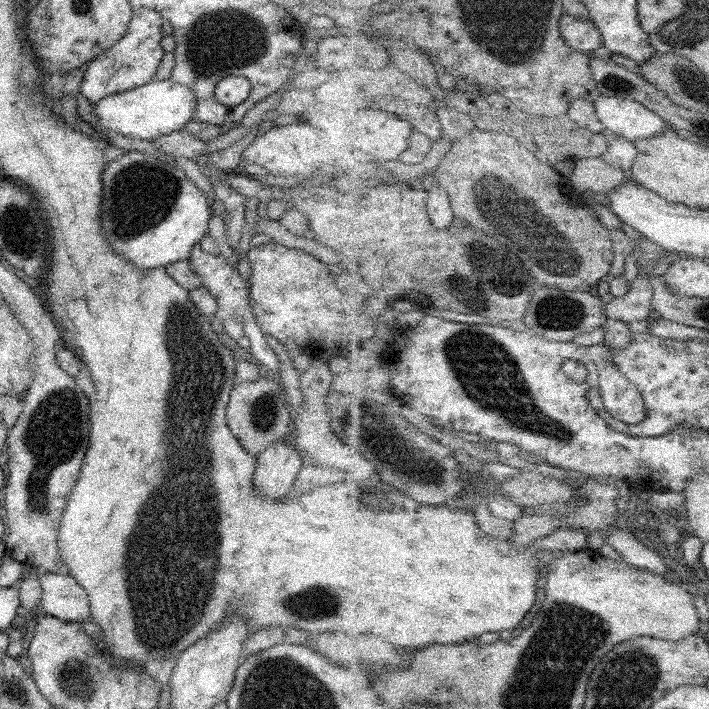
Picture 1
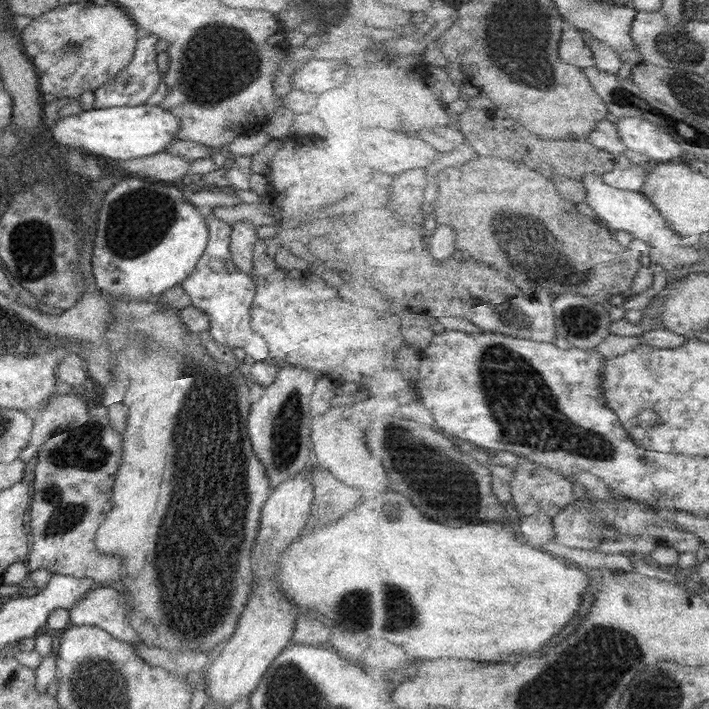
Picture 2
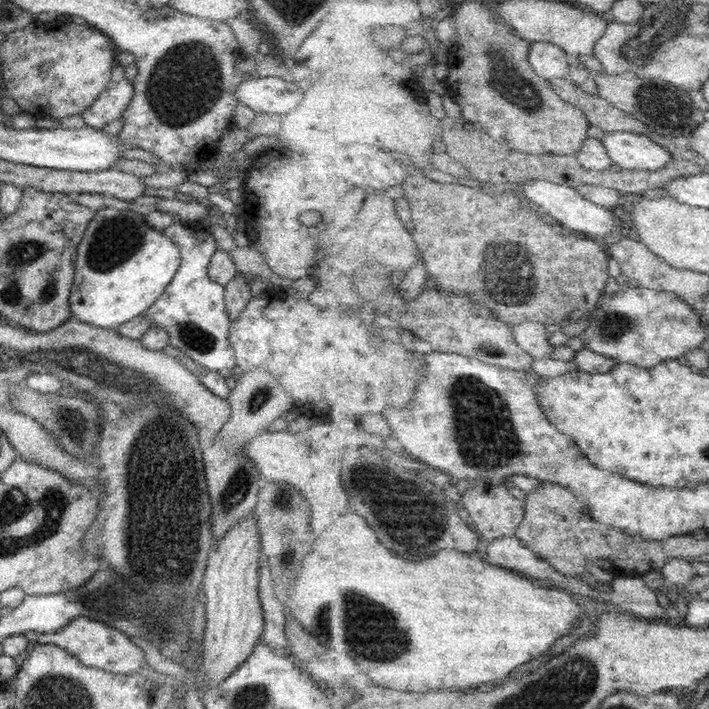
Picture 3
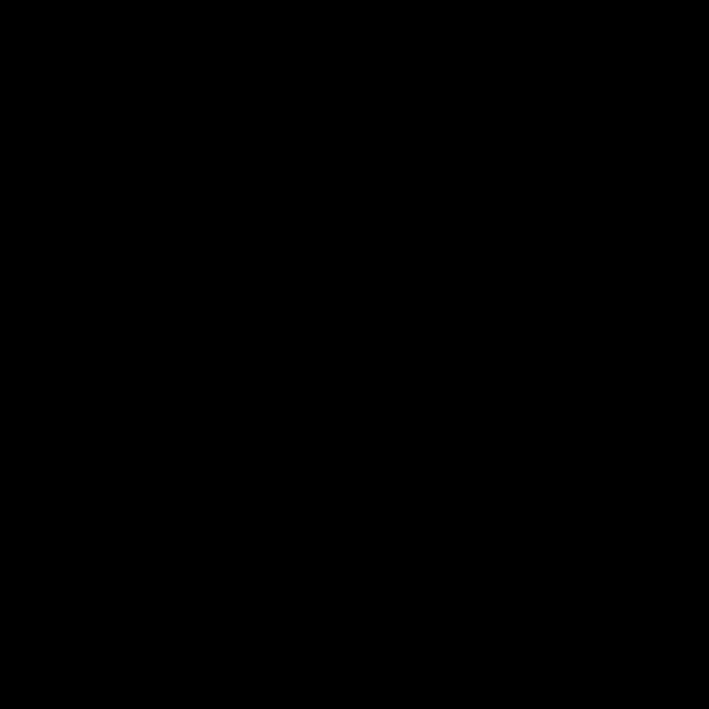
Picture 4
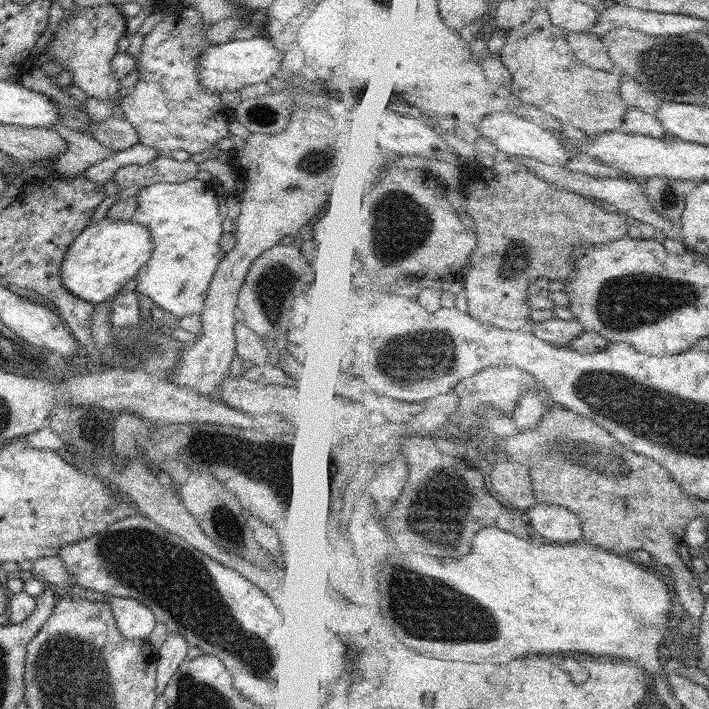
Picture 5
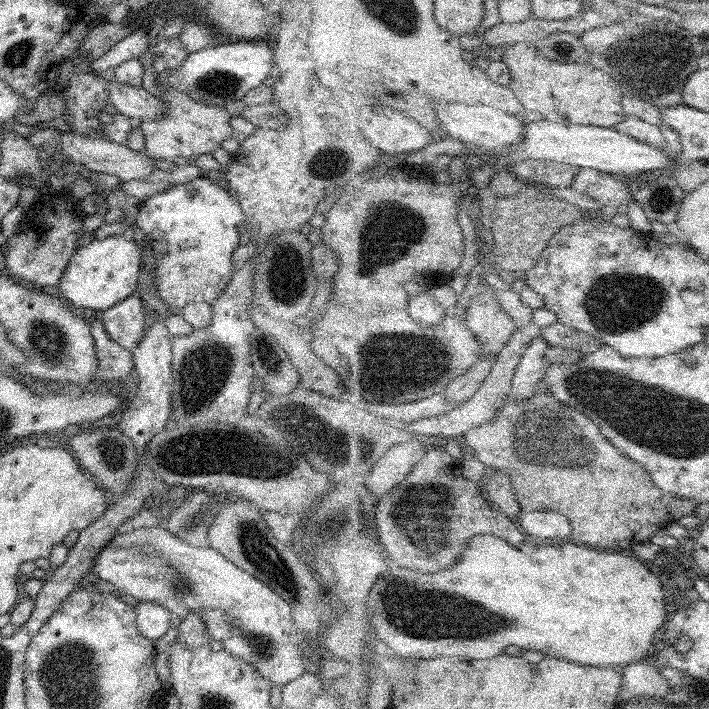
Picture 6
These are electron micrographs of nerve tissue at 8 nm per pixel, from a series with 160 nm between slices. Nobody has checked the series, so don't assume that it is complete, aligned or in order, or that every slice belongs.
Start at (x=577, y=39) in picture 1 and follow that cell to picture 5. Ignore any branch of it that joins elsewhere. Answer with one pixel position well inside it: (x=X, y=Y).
(x=572, y=13)

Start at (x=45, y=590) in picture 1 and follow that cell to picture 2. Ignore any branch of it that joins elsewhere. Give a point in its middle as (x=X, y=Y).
(x=104, y=608)

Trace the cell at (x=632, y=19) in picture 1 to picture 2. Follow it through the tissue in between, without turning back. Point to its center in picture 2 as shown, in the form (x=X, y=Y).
(x=612, y=23)

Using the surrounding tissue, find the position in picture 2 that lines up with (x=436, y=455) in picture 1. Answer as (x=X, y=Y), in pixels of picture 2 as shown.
(x=459, y=467)

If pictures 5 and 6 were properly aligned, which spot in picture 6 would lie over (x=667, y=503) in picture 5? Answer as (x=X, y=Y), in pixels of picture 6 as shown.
(x=652, y=501)

